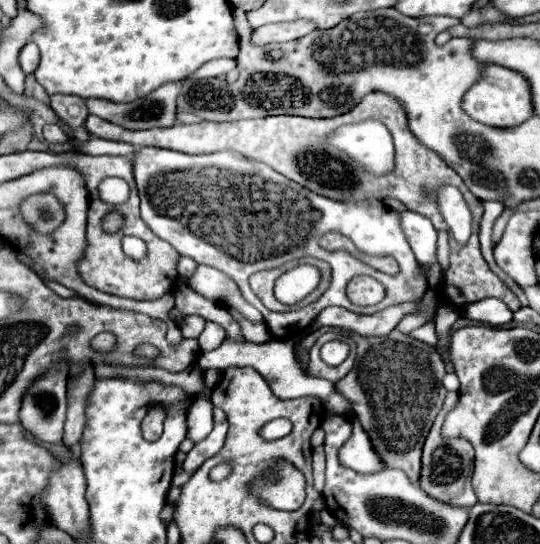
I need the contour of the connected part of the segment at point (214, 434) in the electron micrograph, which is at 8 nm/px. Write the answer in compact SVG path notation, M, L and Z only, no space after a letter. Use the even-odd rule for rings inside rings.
M214 408L213 419L215 428L211 430L211 434L205 440L197 442L191 448L191 452L187 454L185 462L183 462L183 470L187 474L193 474L207 458L215 456L221 450L223 442L225 442L225 434L227 434L227 418L225 418L225 412L221 408Z

